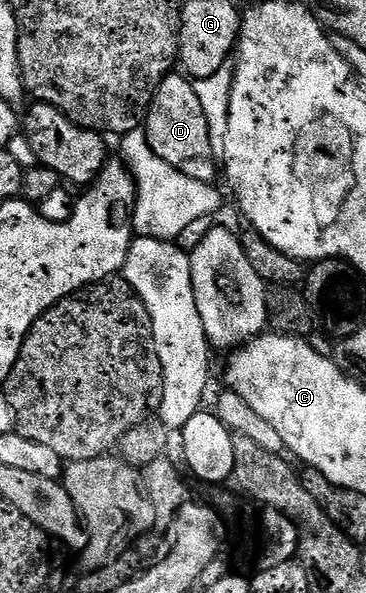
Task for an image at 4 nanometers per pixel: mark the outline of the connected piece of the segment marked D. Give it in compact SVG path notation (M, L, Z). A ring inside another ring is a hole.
M171 72L161 81L153 94L153 103L149 105L143 129L159 160L167 160L167 164L179 168L200 182L213 184L218 181L219 162L218 159L217 162L213 159L215 138L207 124L203 104L199 104L197 87L188 77Z

